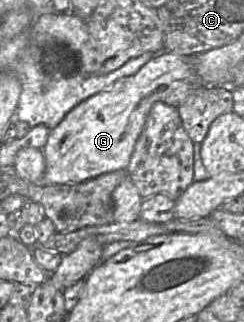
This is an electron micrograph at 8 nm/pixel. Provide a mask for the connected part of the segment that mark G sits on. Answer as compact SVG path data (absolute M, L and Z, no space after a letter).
M166 51L155 54L136 74L118 79L111 87L73 108L56 128L50 130L47 143L42 149L46 160L45 173L42 183L36 185L78 184L103 174L126 170L153 104L163 102L178 107L191 91L204 86L188 57Z

